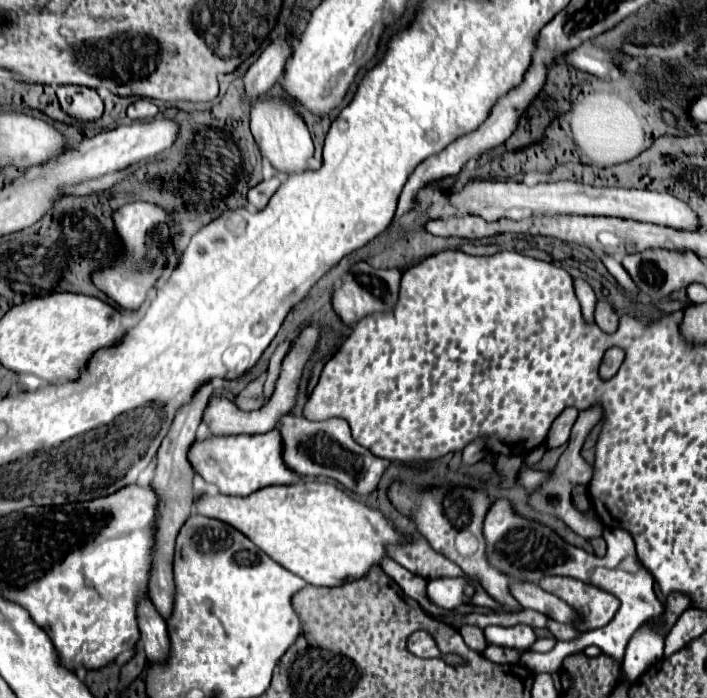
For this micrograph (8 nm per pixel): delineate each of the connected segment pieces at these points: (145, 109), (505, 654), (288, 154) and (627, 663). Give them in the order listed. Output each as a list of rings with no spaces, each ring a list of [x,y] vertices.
[[[136,100],[128,106],[130,120],[152,120],[158,114],[158,106],[150,100]]]
[[[488,646],[484,650],[484,656],[490,662],[496,662],[496,664],[512,664],[512,662],[518,662],[520,652],[514,652],[514,650],[508,650],[508,648],[498,648],[498,646]]]
[[[254,100],[252,102],[252,136],[260,148],[260,154],[266,156],[266,160],[272,164],[274,170],[282,174],[292,172],[306,172],[310,170],[310,158],[314,154],[312,138],[308,134],[308,128],[304,120],[296,114],[296,110],[290,106],[290,102],[284,100]]]
[[[646,622],[632,636],[626,656],[622,660],[622,676],[626,680],[638,680],[648,668],[652,668],[664,654],[664,638],[660,632]]]

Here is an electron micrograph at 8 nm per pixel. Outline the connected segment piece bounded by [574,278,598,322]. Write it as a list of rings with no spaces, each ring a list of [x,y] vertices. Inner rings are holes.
[[[576,278],[574,284],[576,284],[576,296],[578,296],[578,300],[580,300],[584,320],[586,320],[586,322],[594,322],[594,308],[596,308],[596,302],[598,302],[598,298],[594,296],[594,290],[590,288],[590,284],[586,284],[586,282],[580,280],[580,278]]]

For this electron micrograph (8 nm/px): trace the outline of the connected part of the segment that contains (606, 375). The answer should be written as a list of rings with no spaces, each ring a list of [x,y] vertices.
[[[608,348],[602,362],[600,362],[600,378],[602,380],[610,380],[620,368],[620,364],[624,362],[624,350],[622,348]]]

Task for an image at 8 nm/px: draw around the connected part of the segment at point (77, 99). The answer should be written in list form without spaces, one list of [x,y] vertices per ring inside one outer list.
[[[58,86],[56,96],[60,100],[62,110],[80,122],[92,122],[92,120],[102,118],[104,114],[104,102],[98,96],[98,92],[92,88]]]

